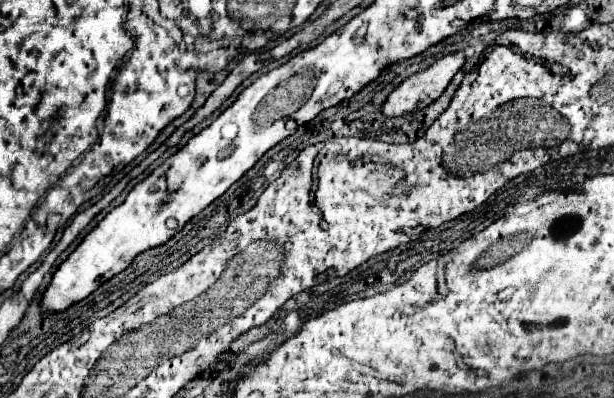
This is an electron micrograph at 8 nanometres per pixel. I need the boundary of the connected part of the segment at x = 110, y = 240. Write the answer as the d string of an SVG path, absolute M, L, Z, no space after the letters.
M244 88L236 102L224 110L206 130L190 138L190 142L180 152L170 156L148 178L138 182L122 206L116 206L112 212L108 212L106 218L86 234L86 238L66 258L66 262L56 268L40 300L42 312L54 314L68 310L80 298L86 298L100 284L122 272L138 254L168 242L186 226L190 218L200 214L234 182L238 182L272 146L282 142L288 136L284 128L286 120L276 120L266 128L258 128L252 122L252 114L270 90L272 88Z

